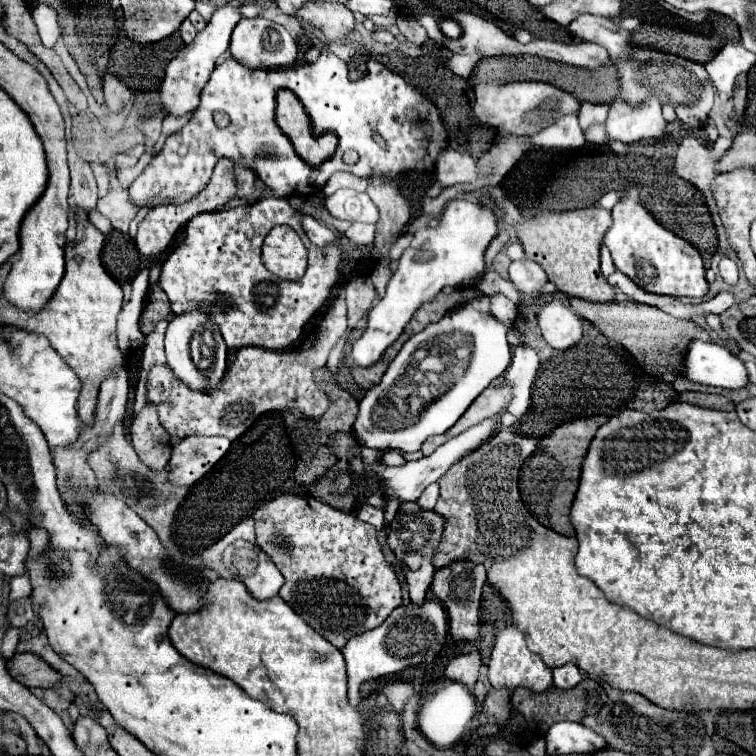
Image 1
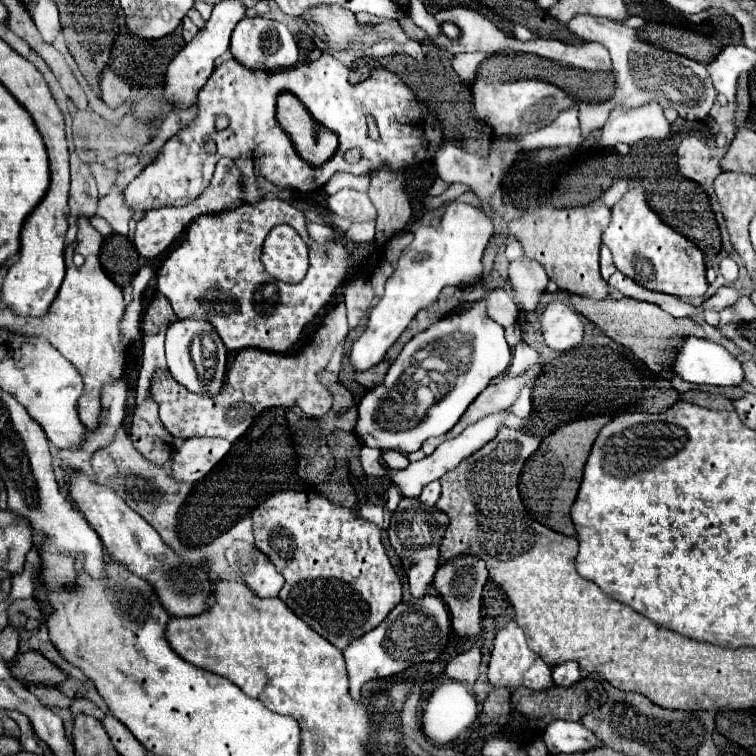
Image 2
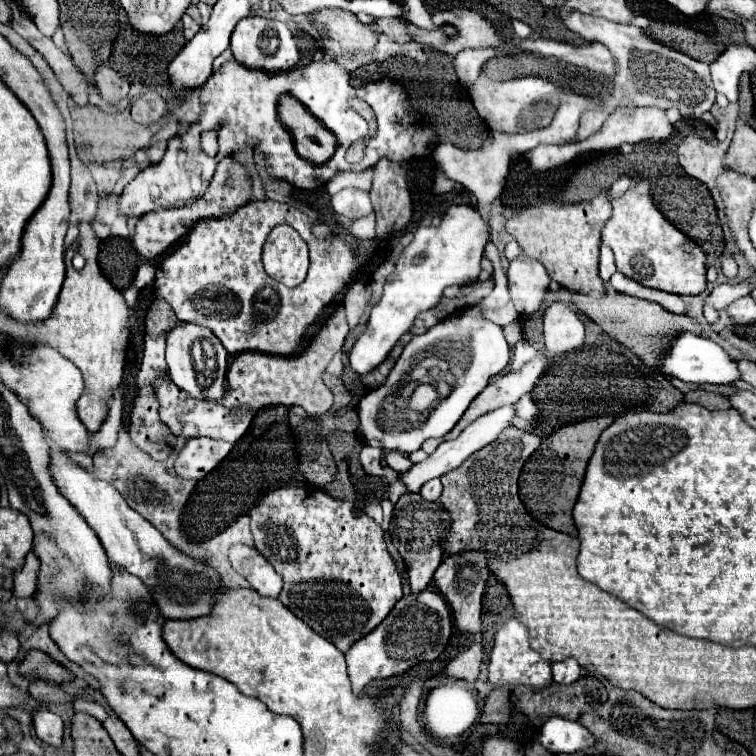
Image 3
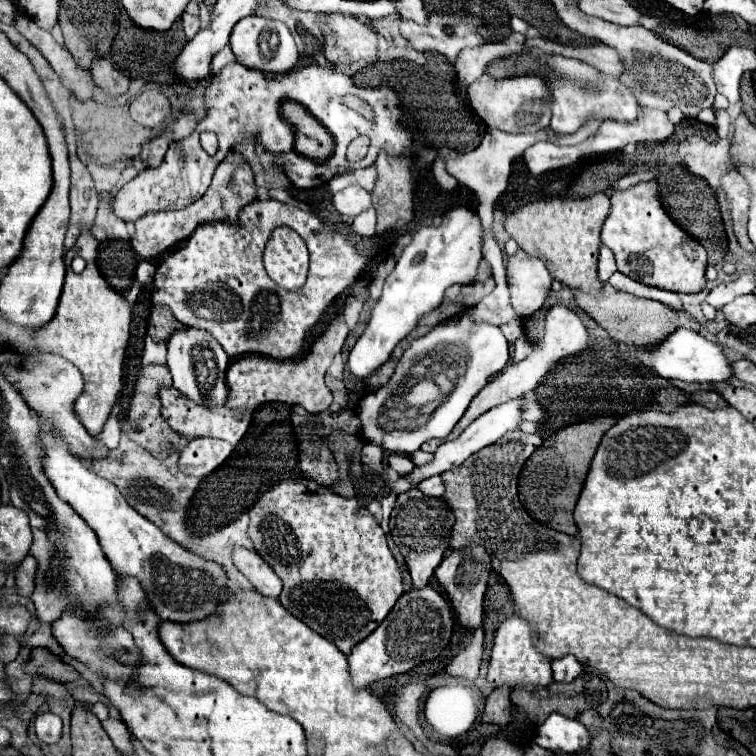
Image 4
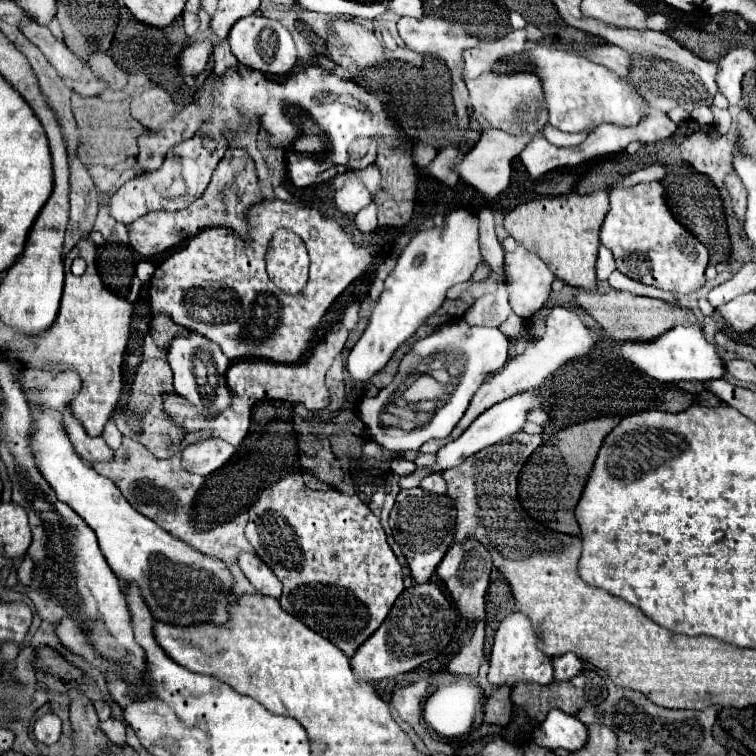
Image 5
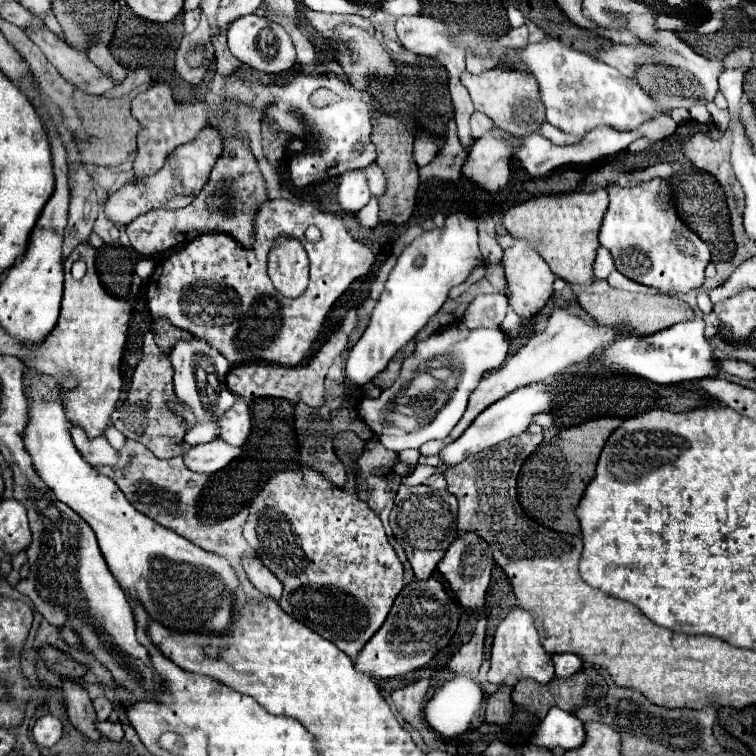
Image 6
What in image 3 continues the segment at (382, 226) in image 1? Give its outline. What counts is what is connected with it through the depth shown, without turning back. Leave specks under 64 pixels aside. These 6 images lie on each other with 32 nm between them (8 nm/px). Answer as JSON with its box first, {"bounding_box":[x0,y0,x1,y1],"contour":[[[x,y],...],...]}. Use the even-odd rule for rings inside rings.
{"bounding_box":[368,158,412,238],"contour":[[[382,158],[374,168],[368,194],[376,210],[376,238],[386,238],[390,232],[406,228],[412,218],[406,164],[394,164]]]}

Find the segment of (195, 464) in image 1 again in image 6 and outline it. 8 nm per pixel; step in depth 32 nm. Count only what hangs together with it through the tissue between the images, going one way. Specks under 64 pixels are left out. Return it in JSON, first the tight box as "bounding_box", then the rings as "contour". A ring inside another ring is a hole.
{"bounding_box":[184,438,240,474],"contour":[[[216,438],[204,444],[190,446],[190,450],[184,452],[184,464],[192,472],[200,474],[212,474],[224,468],[230,460],[234,460],[240,454],[240,448]]]}

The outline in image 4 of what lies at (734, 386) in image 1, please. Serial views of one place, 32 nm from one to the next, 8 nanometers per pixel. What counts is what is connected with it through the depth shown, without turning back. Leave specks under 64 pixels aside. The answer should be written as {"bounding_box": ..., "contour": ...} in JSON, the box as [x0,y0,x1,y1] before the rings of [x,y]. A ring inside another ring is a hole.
{"bounding_box":[634,328,734,382],"contour":[[[680,328],[674,334],[670,334],[658,348],[648,350],[648,352],[634,352],[636,358],[640,360],[642,366],[652,370],[654,374],[668,378],[668,380],[684,380],[684,382],[728,382],[734,378],[734,368],[732,362],[726,358],[722,348],[710,340],[706,340],[702,334],[694,330]]]}

